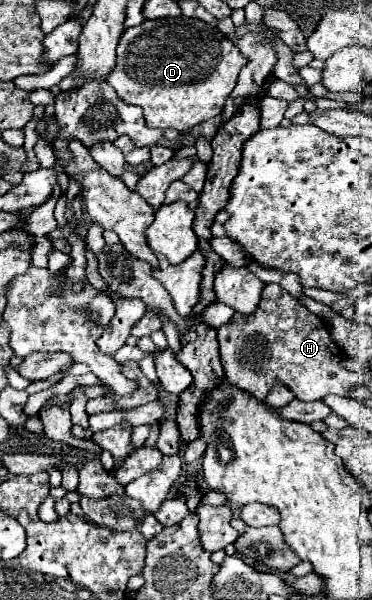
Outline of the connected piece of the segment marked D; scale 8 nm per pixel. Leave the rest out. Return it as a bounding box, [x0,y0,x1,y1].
[107,18,247,132]

